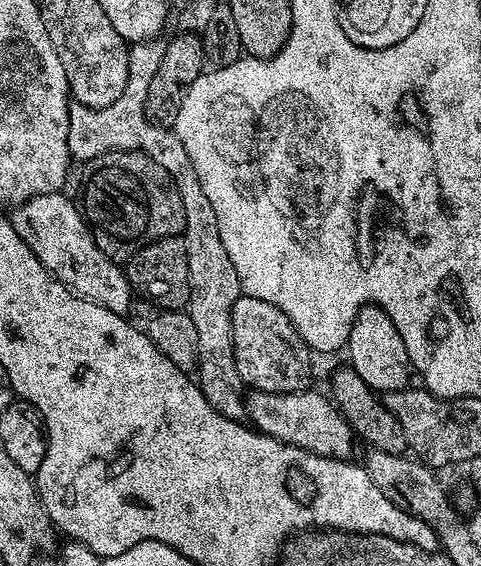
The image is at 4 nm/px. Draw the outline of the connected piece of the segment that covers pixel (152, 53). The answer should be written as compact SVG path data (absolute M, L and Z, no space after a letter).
M158 38L134 43L129 48L130 70L127 84L123 94L111 106L106 109L91 109L76 102L70 105L67 146L70 157L78 162L94 160L104 152L143 152L159 162L159 166L163 166L163 170L167 170L167 174L175 182L185 215L183 239L187 246L189 271L187 311L191 322L195 322L195 330L199 330L201 392L220 416L241 418L245 416L245 396L241 392L243 381L235 366L231 330L231 306L235 306L235 302L243 295L239 274L235 274L235 266L231 266L227 246L223 246L223 238L219 238L219 218L215 218L211 201L207 199L207 194L203 194L199 174L195 174L191 158L187 158L183 142L179 142L172 127L156 124L145 115L147 90L151 86L151 78L155 78L155 70L159 70L159 62L163 62L165 45L166 41Z

